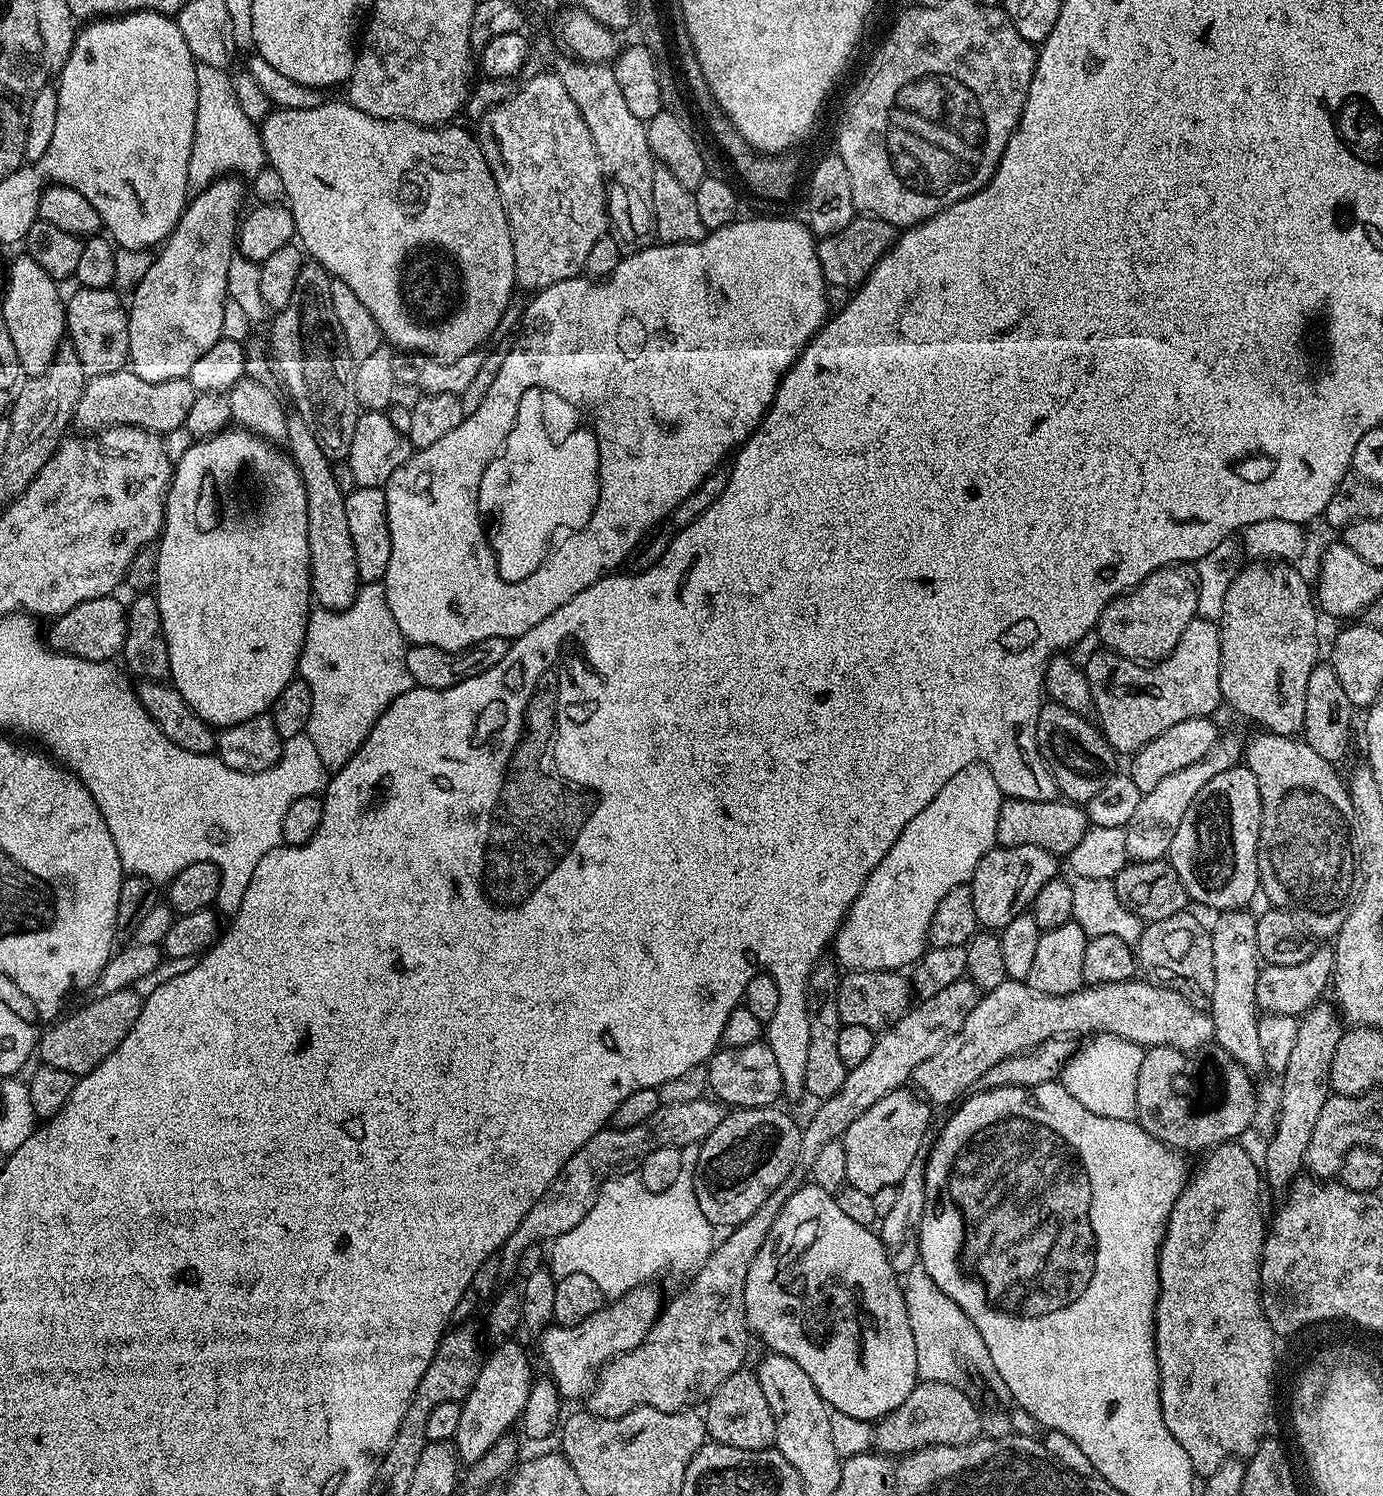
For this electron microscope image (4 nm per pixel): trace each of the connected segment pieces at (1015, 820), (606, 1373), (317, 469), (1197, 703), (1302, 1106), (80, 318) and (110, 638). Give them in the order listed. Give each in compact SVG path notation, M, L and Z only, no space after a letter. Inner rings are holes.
M1008 798L1001 803L998 810L996 842L1002 848L1033 844L1057 858L1064 858L1074 850L1074 846L1078 846L1078 842L1082 842L1089 826L1090 817L1079 803L1065 802L1060 798L1054 800Z
M955 980L946 986L946 990L934 994L934 998L913 1003L905 1016L877 1035L870 1055L860 1065L848 1069L842 1090L815 1105L816 1113L809 1118L808 1125L803 1125L800 1133L798 1166L793 1168L788 1180L782 1182L782 1186L774 1190L774 1194L770 1194L746 1222L737 1224L721 1244L719 1241L713 1247L704 1265L689 1279L693 1280L669 1304L667 1301L663 1305L644 1341L634 1350L609 1360L596 1373L596 1385L586 1397L587 1411L604 1418L618 1418L635 1408L683 1412L696 1403L707 1401L723 1380L745 1367L750 1341L744 1309L746 1274L783 1204L792 1192L806 1183L806 1174L811 1173L814 1158L818 1158L822 1146L841 1139L850 1122L862 1118L878 1098L886 1098L886 1094L895 1088L905 1087L912 1079L913 1070L922 1066L926 1058L938 1054L948 1039L962 1030L962 1022L966 1022L970 1010L974 1010L977 999L978 989L971 980Z
M298 414L288 417L286 448L300 469L304 489L308 491L308 541L315 603L332 612L341 612L350 607L362 587L358 558L354 554L354 538L350 538L350 526L346 519L346 494L338 490L338 482L334 482L333 461L322 454L322 446L318 446L318 438L312 433L311 426Z
M1192 620L1182 630L1182 638L1178 638L1172 653L1151 666L1127 660L1117 652L1099 651L1082 664L1082 671L1088 679L1095 715L1100 715L1098 727L1117 754L1135 754L1146 742L1154 742L1162 730L1170 730L1170 726L1186 722L1186 718L1211 717L1212 711L1221 707L1222 650L1215 620Z
M1331 1003L1315 1004L1304 1013L1298 1026L1298 1038L1294 1038L1294 1051L1290 1053L1290 1063L1279 1077L1280 1117L1276 1120L1276 1133L1268 1140L1262 1160L1262 1176L1274 1191L1283 1193L1291 1188L1292 1181L1305 1167L1304 1155L1310 1146L1310 1134L1318 1123L1318 1114L1326 1106L1330 1095L1330 1066L1334 1062L1334 1050L1342 1031L1342 1017Z
M81 288L66 300L66 336L77 351L78 359L82 362L82 370L88 378L114 374L121 371L128 364L128 347L130 334L128 333L128 308L120 301L121 293L112 288Z
M113 594L94 598L74 606L66 614L51 621L52 629L46 632L46 640L55 651L69 656L80 656L84 660L102 660L112 662L123 653L128 633L128 609L125 601ZM116 656L116 657L115 657Z

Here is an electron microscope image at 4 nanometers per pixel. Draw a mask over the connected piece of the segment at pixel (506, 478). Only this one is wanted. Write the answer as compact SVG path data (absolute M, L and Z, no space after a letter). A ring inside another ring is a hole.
M740 218L733 223L726 225L725 228L717 228L709 231L703 240L699 240L693 244L661 244L656 242L653 243L651 248L643 248L641 252L627 253L627 255L621 258L618 262L618 266L614 266L612 275L601 279L599 282L595 279L589 278L587 275L581 274L575 276L574 278L570 278L569 280L554 282L554 286L550 286L549 288L539 289L539 291L533 295L536 297L529 302L528 308L526 304L526 307L523 309L522 319L518 325L518 333L520 332L520 337L515 337L515 339L512 340L512 349L510 350L510 354L506 354L506 362L502 362L500 375L498 378L494 378L494 386L490 386L490 390L486 394L486 398L482 402L482 406L478 406L478 410L474 410L474 414L472 416L465 416L459 426L450 430L450 434L446 434L442 438L438 438L438 442L434 442L434 446L430 446L429 448L423 450L413 451L412 456L409 460L407 460L407 462L405 462L404 466L398 470L394 470L394 474L390 477L390 479L388 479L387 485L384 488L386 510L388 511L388 529L390 530L390 566L386 566L386 574L384 575L382 583L384 585L384 589L386 590L386 602L390 606L390 614L394 614L394 622L398 622L398 630L404 636L405 641L407 641L409 645L429 644L430 646L438 646L447 652L457 652L463 648L468 648L471 644L482 642L482 638L498 638L499 636L515 638L521 636L522 634L526 634L526 630L530 630L534 626L538 626L538 622L542 622L542 618L546 618L548 616L546 615L544 606L542 606L542 602L540 602L540 594L520 594L520 596L508 596L509 579L504 576L500 577L500 564L494 557L492 557L492 552L500 560L532 560L531 562L539 562L545 560L546 558L558 558L558 560L565 560L569 566L577 568L579 572L582 572L582 582L580 582L581 592L582 590L586 590L594 582L598 582L600 580L602 570L612 570L610 568L615 566L616 560L618 560L618 562L623 561L628 551L630 551L633 547L634 542L640 542L643 540L644 536L651 531L653 525L658 525L665 518L671 517L675 508L678 507L678 505L683 502L683 500L687 498L687 496L695 490L695 488L698 487L708 475L716 469L719 469L721 465L724 464L722 463L723 460L726 459L725 461L727 461L729 457L731 457L733 453L739 449L740 445L752 435L752 431L759 426L760 420L768 413L768 408L772 405L772 399L774 398L774 394L780 385L780 379L782 379L782 377L792 369L793 362L796 361L796 359L798 359L798 357L802 354L804 347L806 347L812 340L812 337L824 327L824 321L829 319L830 313L828 310L828 303L826 302L828 289L826 287L824 275L822 274L822 266L818 262L816 246L817 241L814 239L812 229L807 226L802 226L802 224L800 228L800 224L796 220L743 220L743 218ZM552 392L565 392L565 394L570 394L571 400L586 402L588 404L588 408L590 408L590 400L598 400L598 417L604 416L604 418L608 418L608 420L604 420L604 429L598 433L600 460L592 460L592 464L590 465L592 471L589 476L587 476L587 479L582 478L582 476L578 478L574 468L564 468L564 464L560 464L560 456L556 456L556 448L552 448L552 446L550 446L550 436L538 436L540 446L536 446L536 454L532 452L532 456L528 456L530 460L520 460L520 458L516 458L516 462L518 462L518 464L494 464L494 466L486 472L486 476L484 476L484 486L482 486L482 492L480 492L480 494L482 494L482 516L486 518L486 526L490 526L490 532L481 534L480 524L476 524L476 480L480 480L480 468L484 468L484 458L492 458L492 452L496 452L496 444L500 441L500 436L504 436L504 431L507 431L508 424L512 424L512 416L516 416L516 400L520 400L520 402L518 402L518 404L520 404L520 418L524 418L524 420L526 420L526 412L528 412L528 414L530 414L530 418L528 418L528 420L530 420L530 422L532 422L532 420L536 420L536 422L538 422L538 418L532 418L532 410L534 410L534 412L538 412L538 404L540 404L540 408L544 408L544 410L542 410L542 420L546 420L546 418L550 420L550 412L548 412L550 402L544 402L544 400L550 400L552 396L556 396L556 394L552 394ZM599 464L604 467L604 480L602 481L604 484L604 501L602 501L602 506L600 508L592 508L594 498L596 498L596 474L594 474L594 469ZM492 514L514 514L516 518L510 518L510 520L518 520L518 528L496 528L495 526L498 526L500 518L488 518L488 516L492 516Z

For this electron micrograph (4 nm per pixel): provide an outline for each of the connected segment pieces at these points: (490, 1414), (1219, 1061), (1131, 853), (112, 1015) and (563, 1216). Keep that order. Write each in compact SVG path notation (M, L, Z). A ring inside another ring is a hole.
M516 1338L497 1343L493 1352L483 1357L478 1378L474 1378L474 1386L470 1386L470 1394L460 1404L462 1418L458 1422L458 1430L454 1437L456 1455L465 1465L471 1466L498 1442L498 1438L509 1435L512 1427L521 1423L527 1399L530 1397L534 1383L532 1376L532 1360L528 1352Z
M1158 1046L1157 1048L1147 1049L1142 1058L1142 1066L1138 1066L1138 1090L1136 1091L1136 1116L1141 1126L1154 1138L1158 1138L1169 1148L1175 1148L1181 1153L1196 1152L1199 1148L1211 1150L1217 1144L1226 1144L1240 1138L1240 1135L1252 1124L1252 1119L1256 1116L1256 1092L1252 1089L1253 1077L1243 1066L1235 1060L1226 1049L1219 1046L1208 1046L1203 1050L1193 1050L1183 1052L1181 1048L1171 1048L1170 1046Z
M1221 735L1210 750L1210 754L1206 754L1206 758L1194 762L1194 766L1186 766L1186 770L1178 770L1177 773L1170 774L1167 778L1162 778L1162 782L1158 782L1158 786L1154 786L1154 790L1143 793L1138 802L1138 810L1134 810L1134 818L1130 818L1130 822L1124 828L1129 861L1165 859L1170 850L1170 842L1174 842L1174 834L1178 834L1178 826L1182 822L1190 802L1198 794L1198 790L1202 786L1206 786L1206 782L1210 782L1210 778L1214 778L1214 774L1222 774L1222 770L1230 770L1237 767L1241 760L1242 740L1240 744L1240 740L1236 736Z
M135 987L114 990L114 994L106 994L105 996L89 999L89 1004L82 1005L77 1012L72 1012L69 1016L67 1014L61 1015L55 1023L45 1027L40 1033L38 1041L39 1063L49 1064L58 1070L66 1070L77 1078L86 1076L95 1070L120 1045L122 1038L126 1038L126 1034L130 1034L130 1030L134 1026L138 1014L144 1008L141 993L138 994L136 991Z
M705 1098L694 1102L682 1102L678 1106L661 1104L659 1110L650 1114L646 1122L629 1128L604 1128L601 1132L592 1133L591 1138L585 1140L584 1145L576 1149L568 1161L562 1166L558 1178L550 1182L546 1194L530 1206L530 1214L522 1218L518 1230L506 1238L498 1252L500 1272L504 1276L517 1275L516 1264L520 1260L522 1250L526 1246L535 1244L544 1246L558 1239L562 1234L574 1230L582 1218L586 1218L588 1211L594 1206L596 1195L602 1185L615 1176L626 1176L635 1173L646 1154L654 1154L654 1150L663 1148L687 1147L688 1144L699 1145L722 1122L726 1115L725 1109L715 1099Z

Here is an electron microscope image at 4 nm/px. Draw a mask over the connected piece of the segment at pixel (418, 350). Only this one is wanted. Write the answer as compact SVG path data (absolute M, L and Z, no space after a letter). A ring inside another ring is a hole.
M343 99L331 100L319 104L317 108L306 110L276 108L258 124L264 155L267 163L278 170L278 175L282 178L286 207L294 218L296 236L303 251L333 277L346 282L346 286L350 286L354 294L358 294L362 306L366 306L366 310L374 314L374 322L380 328L380 335L389 345L397 349L400 347L405 353L419 354L433 360L453 360L462 358L462 354L470 354L485 343L484 339L492 331L500 328L502 314L513 303L512 288L516 284L510 226L479 139L473 133L471 136L464 128L425 126L409 120L383 120L358 110Z

